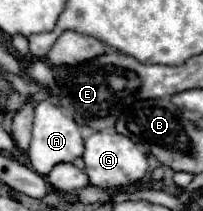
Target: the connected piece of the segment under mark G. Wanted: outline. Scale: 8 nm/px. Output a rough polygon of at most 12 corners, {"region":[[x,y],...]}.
{"region":[[117,132],[85,140],[85,172],[97,188],[147,176],[147,152]]}

